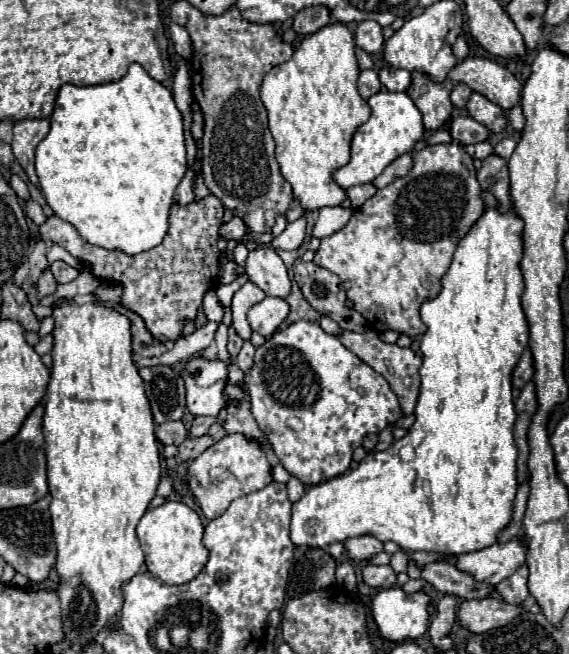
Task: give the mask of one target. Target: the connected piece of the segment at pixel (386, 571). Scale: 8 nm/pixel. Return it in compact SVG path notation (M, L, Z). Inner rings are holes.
M368 563L364 567L362 575L364 575L364 583L370 585L370 587L388 589L388 587L396 585L396 573L390 565L372 565L372 563Z

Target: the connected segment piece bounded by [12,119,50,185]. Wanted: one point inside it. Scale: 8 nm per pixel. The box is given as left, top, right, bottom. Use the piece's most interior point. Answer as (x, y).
(28, 133)

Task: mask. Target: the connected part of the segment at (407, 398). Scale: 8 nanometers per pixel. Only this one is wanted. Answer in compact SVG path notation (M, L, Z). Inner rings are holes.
M346 331L340 335L340 341L354 353L358 355L364 363L368 363L374 371L378 371L392 387L392 391L398 395L402 411L406 415L414 413L414 405L418 399L418 391L420 391L420 375L418 369L422 365L422 357L418 357L412 349L404 349L398 345L388 345L384 341L380 341L380 337L374 331L364 331L364 333L352 333Z

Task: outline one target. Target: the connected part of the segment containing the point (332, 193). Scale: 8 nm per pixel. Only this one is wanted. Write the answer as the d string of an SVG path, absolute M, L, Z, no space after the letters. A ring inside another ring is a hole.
M328 23L316 33L304 37L300 45L294 49L294 55L290 61L276 65L262 81L260 97L268 111L268 125L270 133L276 141L276 159L280 165L280 171L284 179L292 185L294 197L300 199L300 203L312 211L322 207L336 207L346 199L346 193L342 187L338 187L332 179L332 171L348 163L350 159L350 139L354 131L368 121L370 107L364 101L356 89L358 79L358 63L354 55L356 43L350 29L342 23Z

